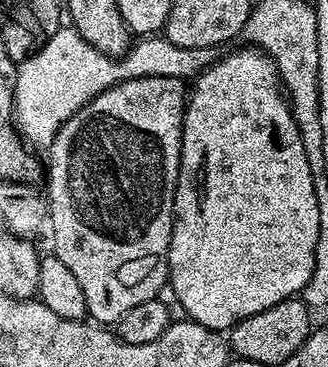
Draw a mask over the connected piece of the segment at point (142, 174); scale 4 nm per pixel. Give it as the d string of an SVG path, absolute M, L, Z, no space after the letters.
M134 78L131 81L120 82L118 85L108 87L102 94L78 111L60 127L54 141L48 146L50 152L50 195L48 194L48 230L54 236L52 253L59 257L76 275L80 288L84 291L86 312L91 322L103 327L117 326L118 321L132 307L139 303L153 301L158 293L168 285L170 276L170 240L174 226L174 192L180 171L180 151L182 150L182 124L186 114L187 86L180 78Z

